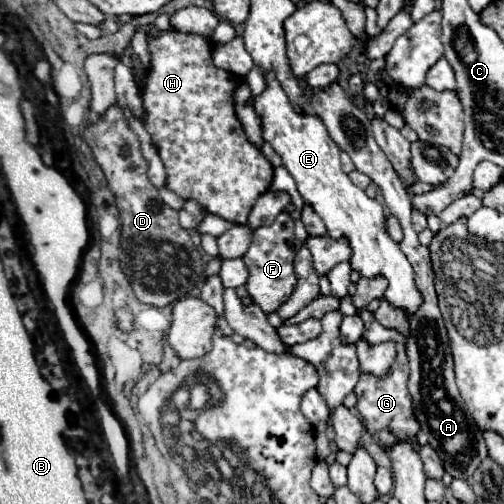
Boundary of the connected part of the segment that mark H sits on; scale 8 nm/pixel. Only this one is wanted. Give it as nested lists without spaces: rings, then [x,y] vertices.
[[[151,29],[149,51],[151,51],[151,69],[147,73],[145,85],[141,89],[143,105],[147,109],[145,129],[149,131],[159,157],[167,171],[167,187],[181,195],[183,199],[195,199],[213,215],[219,215],[231,223],[245,225],[251,205],[257,201],[261,193],[265,193],[273,179],[273,165],[265,159],[259,147],[247,141],[245,131],[235,115],[233,91],[237,81],[231,73],[213,65],[211,53],[213,45],[199,37],[187,35],[179,31],[159,33]]]

